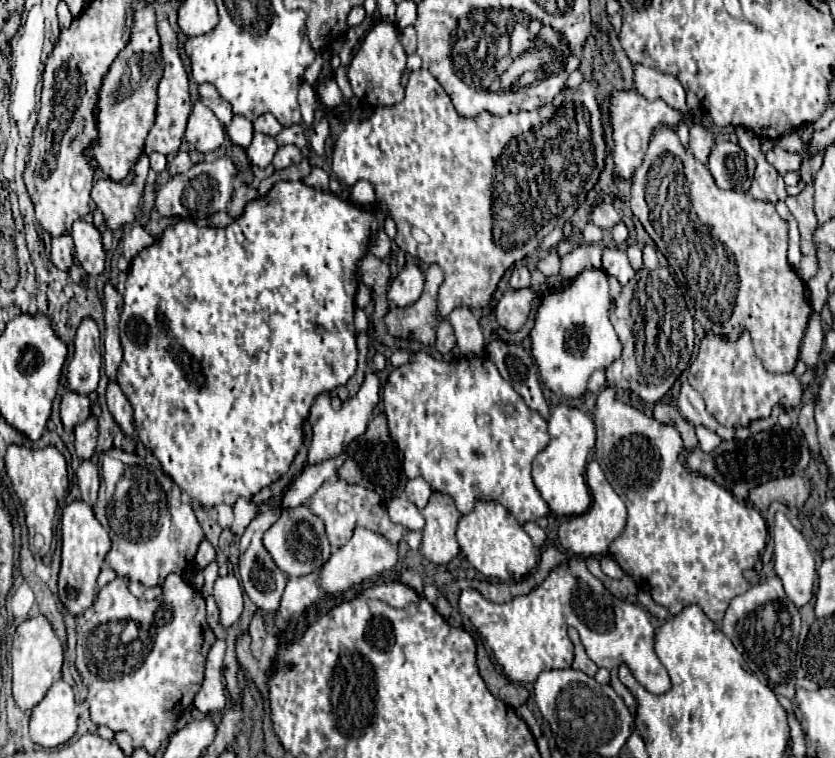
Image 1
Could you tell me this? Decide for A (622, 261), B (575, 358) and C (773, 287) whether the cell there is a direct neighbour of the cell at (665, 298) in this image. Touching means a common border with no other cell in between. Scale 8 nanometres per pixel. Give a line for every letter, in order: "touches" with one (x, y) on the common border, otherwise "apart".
A: touches (629, 279)
B: touches (616, 333)
C: touches (677, 283)

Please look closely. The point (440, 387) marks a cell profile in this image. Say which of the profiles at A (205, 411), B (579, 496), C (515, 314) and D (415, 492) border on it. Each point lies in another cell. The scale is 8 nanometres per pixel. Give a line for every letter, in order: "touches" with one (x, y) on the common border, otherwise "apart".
A: apart
B: touches (531, 469)
C: apart
D: touches (425, 481)

